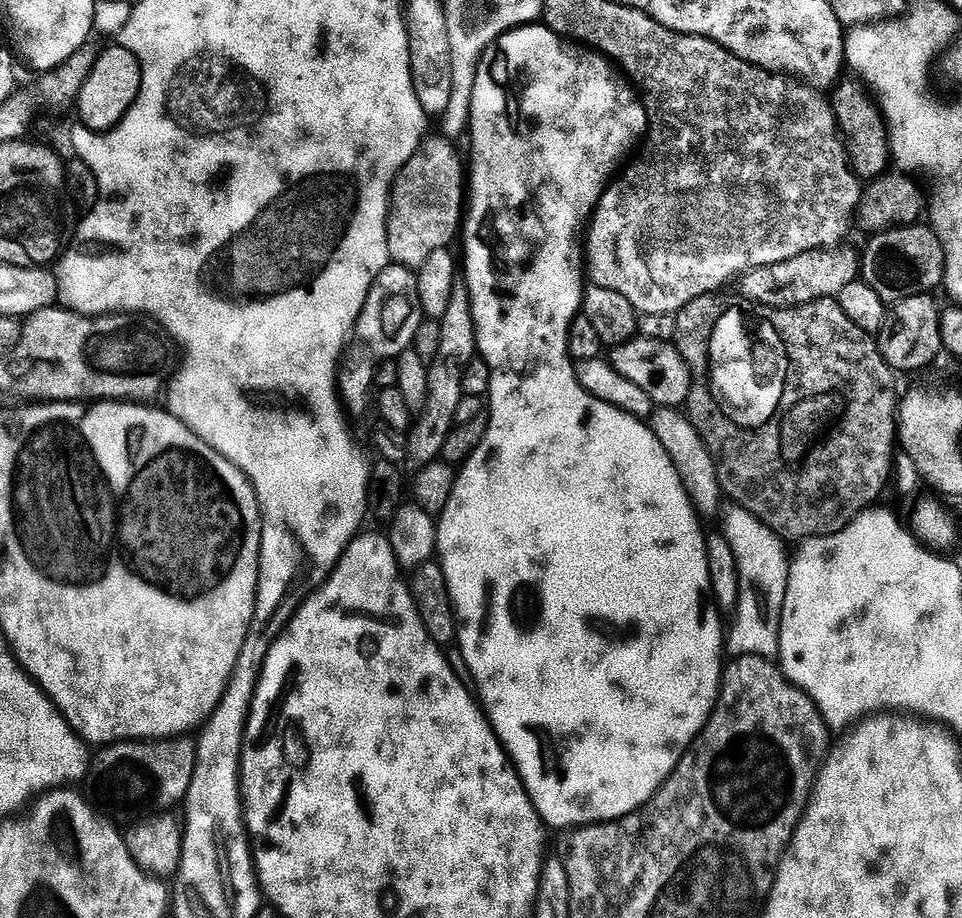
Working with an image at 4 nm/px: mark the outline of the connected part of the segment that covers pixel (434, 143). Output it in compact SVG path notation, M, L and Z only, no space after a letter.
M436 134L425 139L419 151L392 183L388 210L388 254L391 263L420 270L435 252L457 239L466 212L466 168L460 165L457 145Z

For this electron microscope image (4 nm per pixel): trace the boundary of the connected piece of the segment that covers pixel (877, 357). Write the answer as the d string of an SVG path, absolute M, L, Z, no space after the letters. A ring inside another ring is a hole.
M709 294L699 296L692 302L688 303L677 316L680 317L681 323L686 325L689 322L710 322L710 318L716 316L717 323L711 340L711 365L709 367L708 385L710 386L710 395L712 399L718 401L724 406L724 413L730 418L731 436L730 443L727 443L719 453L716 460L717 478L722 482L725 491L734 490L736 493L732 496L731 503L737 508L745 508L750 514L757 516L774 534L778 534L780 539L785 542L803 542L810 538L819 536L833 536L841 532L846 526L850 526L859 512L865 508L871 508L877 503L876 500L884 492L884 487L890 484L890 477L894 472L894 451L892 452L892 443L896 444L898 440L898 395L896 396L897 373L892 371L891 366L882 358L880 349L872 352L844 352L844 348L828 348L828 340L820 340L820 336L792 336L792 328L786 332L787 344L796 344L795 352L788 352L785 349L778 349L772 346L767 348L750 348L741 354L743 342L749 337L755 336L756 328L754 324L760 320L760 315L765 315L766 310L760 304L746 299L739 295L733 294L722 298L720 294ZM803 380L812 384L812 402L804 402L804 385ZM819 468L825 468L824 476L792 476L792 472L816 472Z

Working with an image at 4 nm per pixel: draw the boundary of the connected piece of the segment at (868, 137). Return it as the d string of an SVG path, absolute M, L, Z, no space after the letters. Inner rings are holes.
M860 78L853 79L841 79L831 89L830 103L832 112L836 116L836 126L840 130L841 137L846 141L850 166L856 171L861 181L871 182L889 171L893 163L892 138L888 131L888 121L885 120L879 103L873 102L874 96L868 84ZM871 100L872 104L868 104ZM852 104L868 105L865 108L855 108Z

